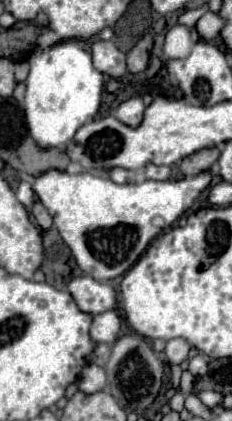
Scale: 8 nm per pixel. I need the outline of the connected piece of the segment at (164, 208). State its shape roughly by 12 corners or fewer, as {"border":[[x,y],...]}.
{"border":[[49,170],[33,190],[77,266],[125,274],[211,184]]}

